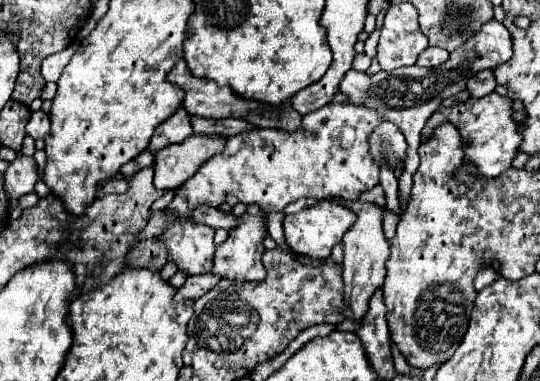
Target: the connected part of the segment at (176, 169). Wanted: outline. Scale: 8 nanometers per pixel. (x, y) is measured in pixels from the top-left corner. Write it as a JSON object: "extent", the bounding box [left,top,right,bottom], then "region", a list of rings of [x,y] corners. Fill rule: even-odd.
{"extent":[154,135,224,189],"region":[[[190,135],[186,141],[168,145],[156,153],[154,187],[174,189],[180,187],[208,157],[224,149],[224,135]]]}

